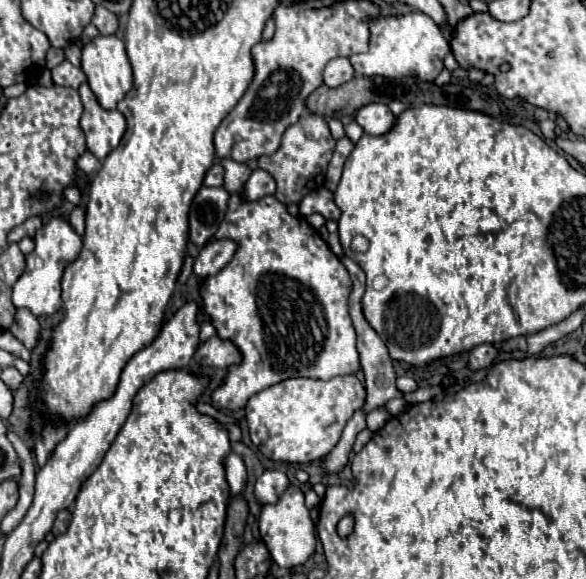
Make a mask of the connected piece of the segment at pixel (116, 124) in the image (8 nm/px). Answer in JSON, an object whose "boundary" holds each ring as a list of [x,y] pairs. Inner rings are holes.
{"boundary":[[[83,83],[79,87],[79,95],[83,101],[83,115],[81,115],[79,127],[85,135],[87,151],[91,151],[99,161],[103,161],[103,157],[107,157],[107,153],[111,153],[111,149],[115,149],[115,145],[119,145],[119,141],[127,129],[125,117],[117,109],[113,109],[113,111],[103,109],[97,103],[97,99],[87,83]]]}

